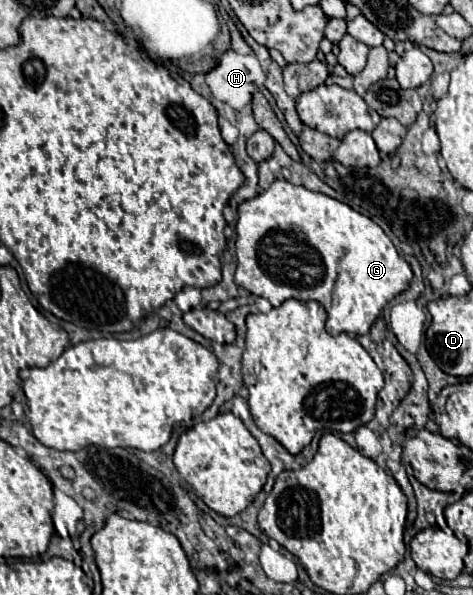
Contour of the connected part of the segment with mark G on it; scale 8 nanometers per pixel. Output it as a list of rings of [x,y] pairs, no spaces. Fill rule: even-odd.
[[[286,179],[274,181],[264,193],[238,205],[236,235],[236,285],[244,287],[252,295],[268,299],[274,307],[286,299],[318,301],[326,309],[326,331],[330,335],[368,333],[384,305],[408,289],[412,279],[410,265],[398,255],[392,241],[372,219],[328,195],[292,185]]]

